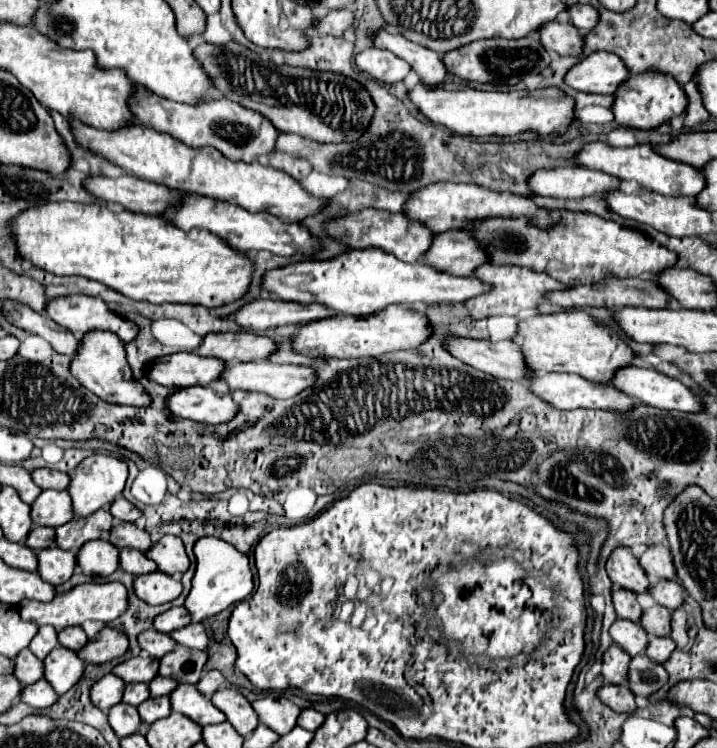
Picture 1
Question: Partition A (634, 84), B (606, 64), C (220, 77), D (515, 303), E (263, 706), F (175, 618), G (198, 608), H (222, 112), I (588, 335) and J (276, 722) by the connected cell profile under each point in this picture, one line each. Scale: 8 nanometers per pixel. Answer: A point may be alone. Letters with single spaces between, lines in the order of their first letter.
A
B
C
D
E J
F
G
H
I

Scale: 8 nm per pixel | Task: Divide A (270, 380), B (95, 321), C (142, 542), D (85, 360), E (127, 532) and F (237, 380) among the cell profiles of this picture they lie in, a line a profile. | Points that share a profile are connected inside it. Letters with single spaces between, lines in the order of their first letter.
A F
B
C E
D

